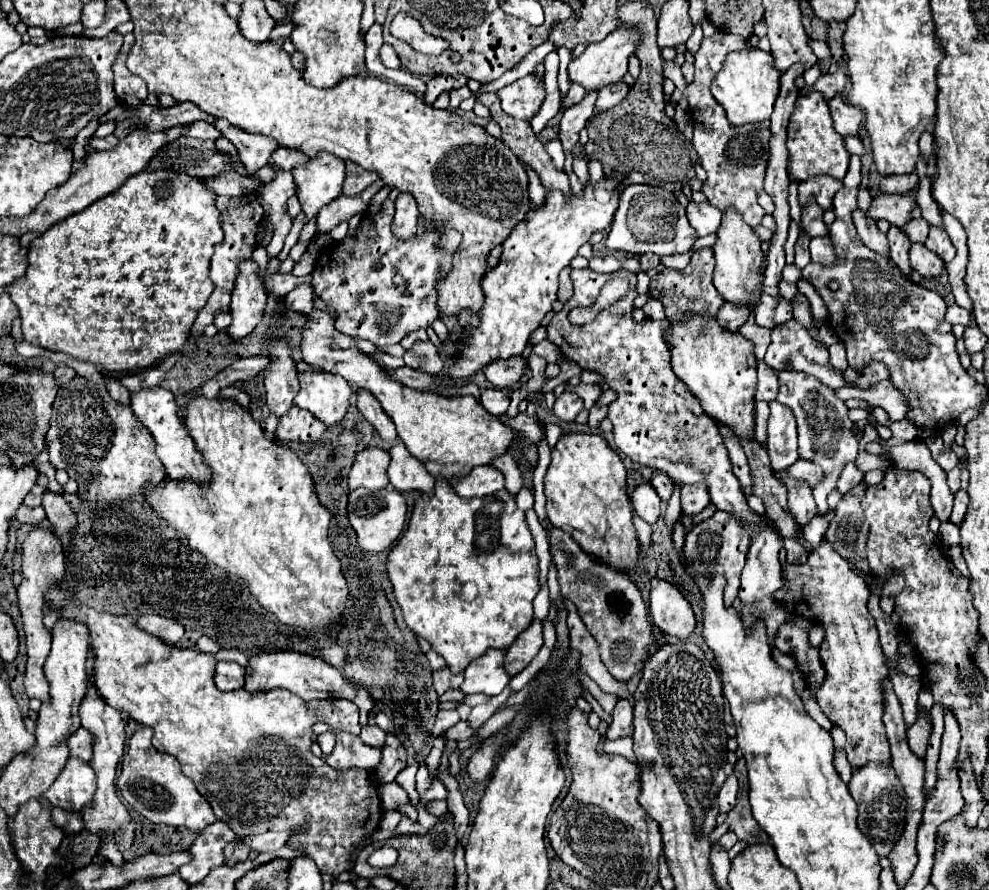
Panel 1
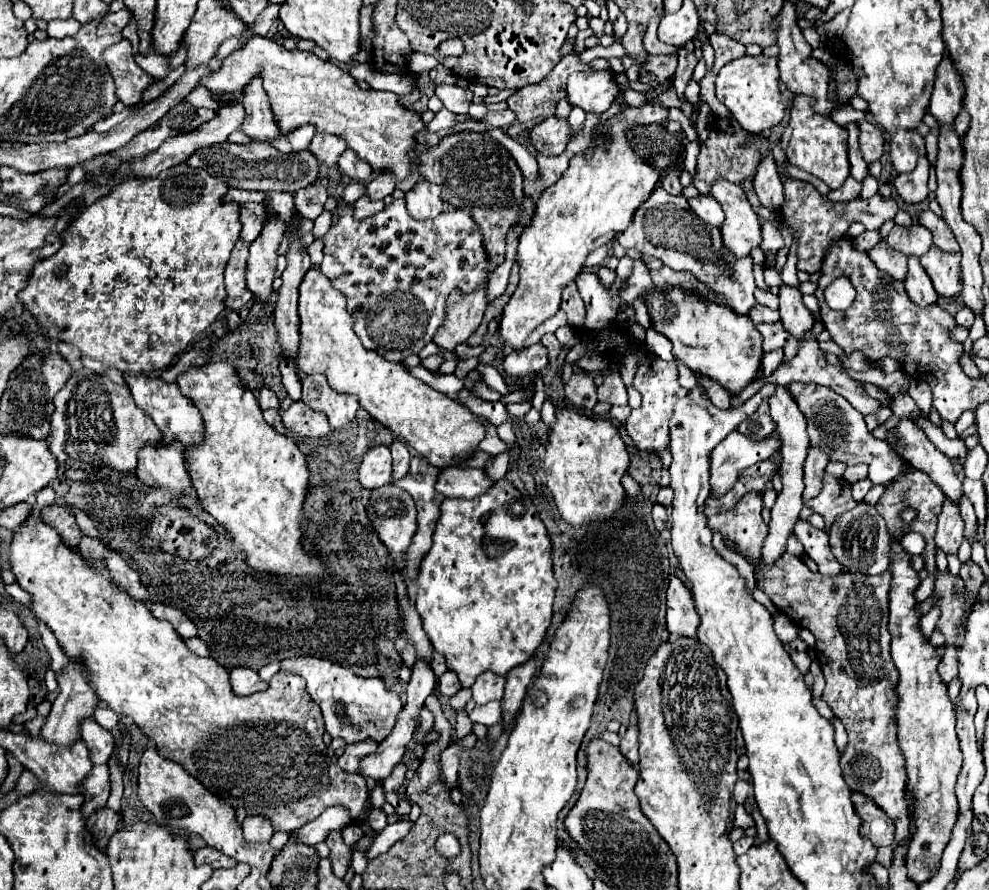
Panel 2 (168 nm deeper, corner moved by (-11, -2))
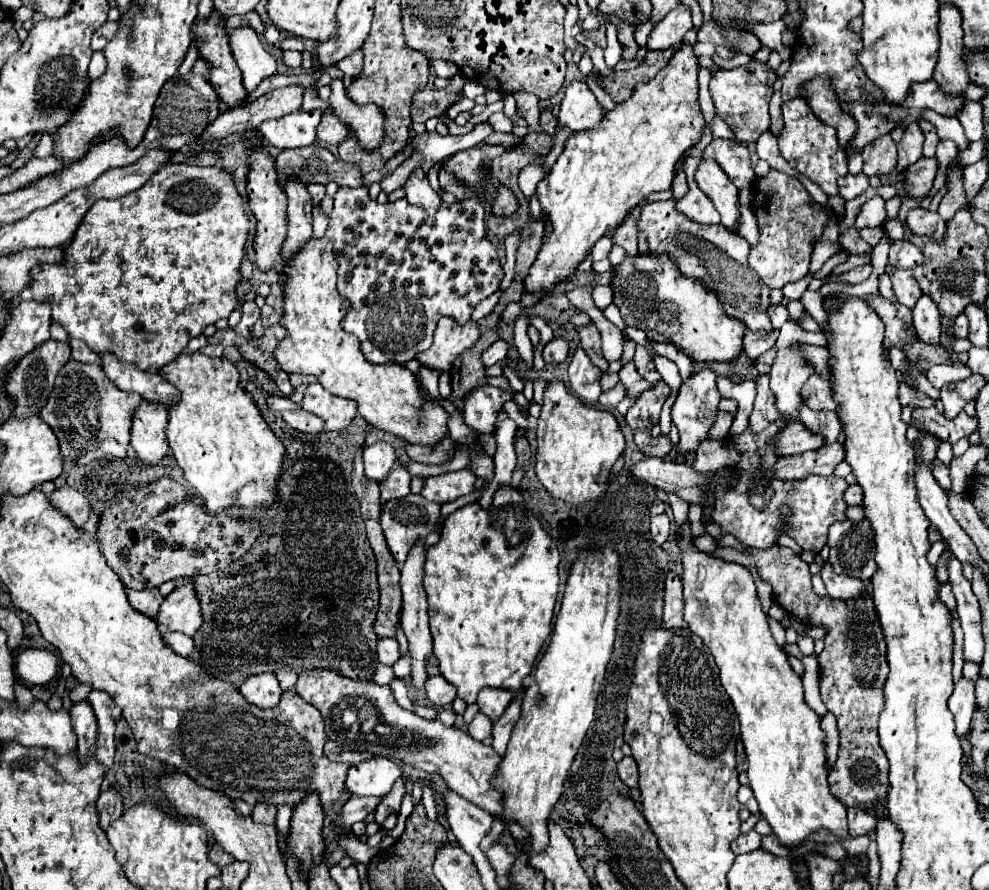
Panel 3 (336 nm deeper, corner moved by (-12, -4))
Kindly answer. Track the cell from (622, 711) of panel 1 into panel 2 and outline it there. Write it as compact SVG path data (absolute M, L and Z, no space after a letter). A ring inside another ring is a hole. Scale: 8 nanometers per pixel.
M631 723L625 731L625 735L621 737L621 751L627 757L627 761L631 765L637 765L637 753L639 753L639 745L637 745L637 723Z

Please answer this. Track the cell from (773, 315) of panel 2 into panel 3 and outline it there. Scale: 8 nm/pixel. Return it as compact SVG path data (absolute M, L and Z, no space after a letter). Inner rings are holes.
M770 305L768 315L770 315L770 319L772 319L774 329L780 329L780 327L790 319L790 315L788 315L788 311L786 311L784 305Z

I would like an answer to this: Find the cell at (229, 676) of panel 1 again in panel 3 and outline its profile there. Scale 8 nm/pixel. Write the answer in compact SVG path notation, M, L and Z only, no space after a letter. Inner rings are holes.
M262 673L262 675L254 675L248 677L242 687L240 693L244 695L244 699L256 707L262 709L274 709L280 701L282 689L278 685L278 679L272 673Z

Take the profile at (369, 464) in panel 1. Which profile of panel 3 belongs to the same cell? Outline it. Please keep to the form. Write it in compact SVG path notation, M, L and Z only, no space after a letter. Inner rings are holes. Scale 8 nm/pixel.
M378 441L364 449L364 467L366 467L368 479L374 479L380 483L388 475L388 471L394 467L394 463L396 463L396 455L390 443Z

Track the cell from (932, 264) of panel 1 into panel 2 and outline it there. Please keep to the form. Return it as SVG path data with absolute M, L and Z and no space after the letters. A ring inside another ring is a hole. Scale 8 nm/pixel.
M931 247L923 257L921 265L933 281L933 287L939 295L955 297L961 291L961 277L959 277L959 253L945 253L941 249Z

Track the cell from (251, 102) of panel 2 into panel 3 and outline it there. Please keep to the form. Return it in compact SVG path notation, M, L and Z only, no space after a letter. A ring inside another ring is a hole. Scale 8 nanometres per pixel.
M250 25L236 27L230 33L230 47L242 71L246 91L254 91L262 79L276 73L274 57L262 47L256 31Z

